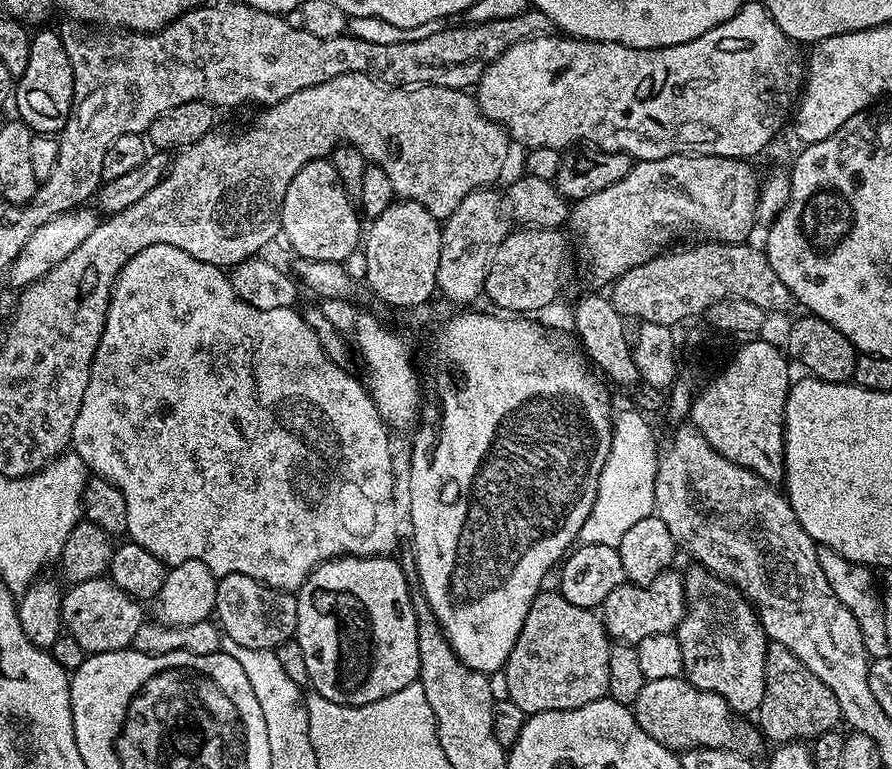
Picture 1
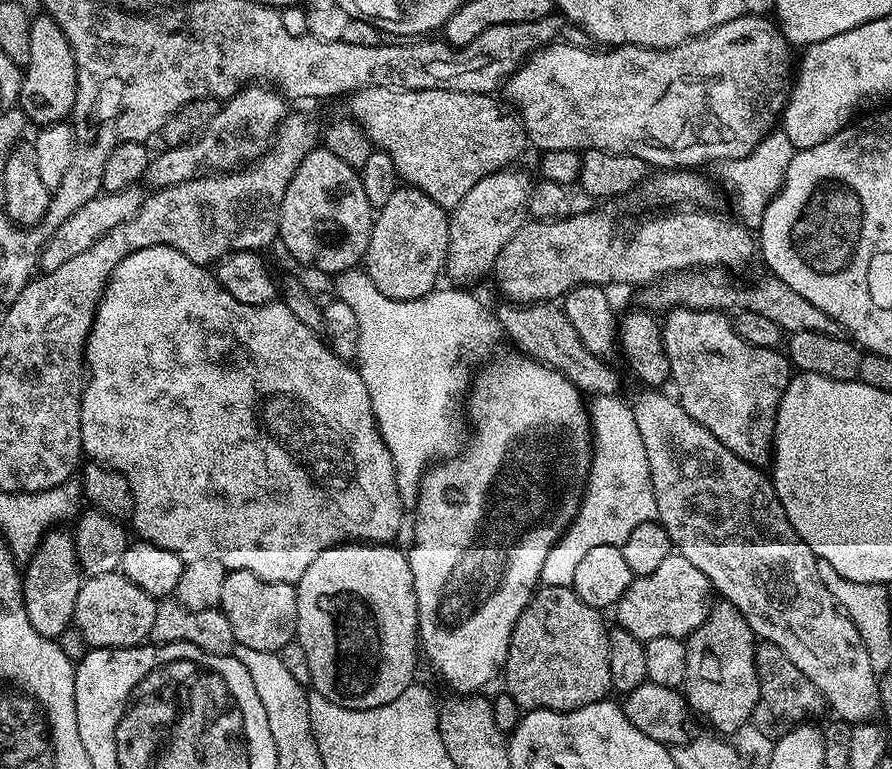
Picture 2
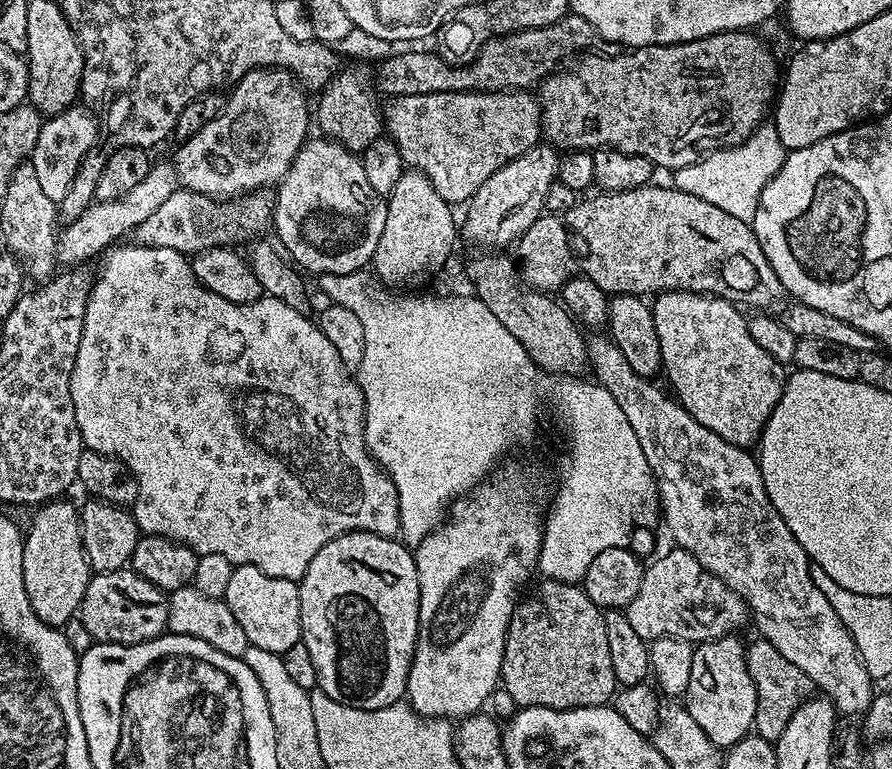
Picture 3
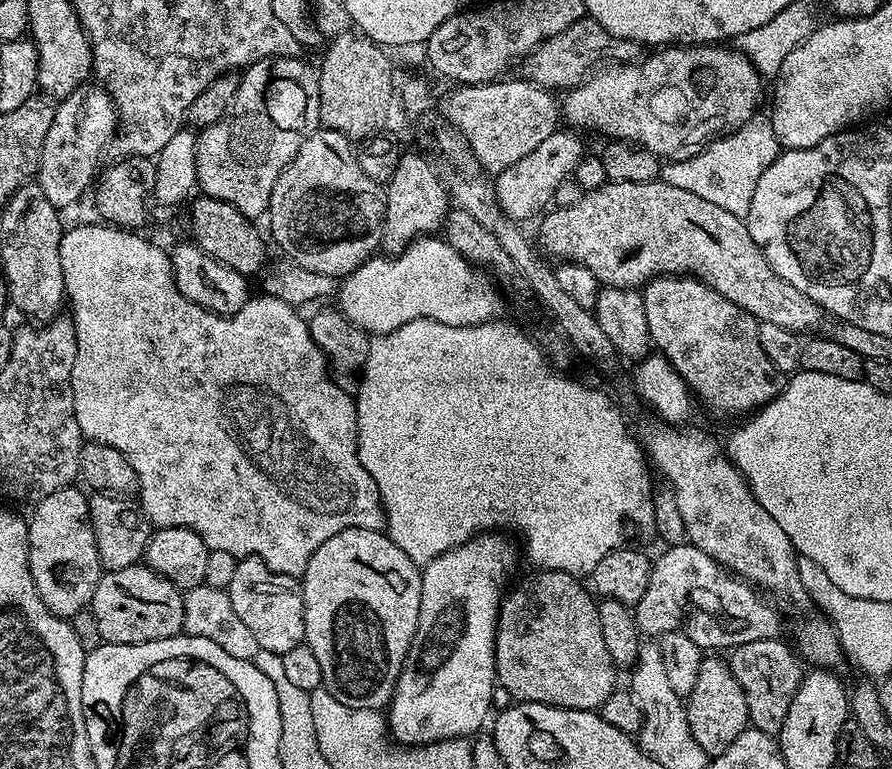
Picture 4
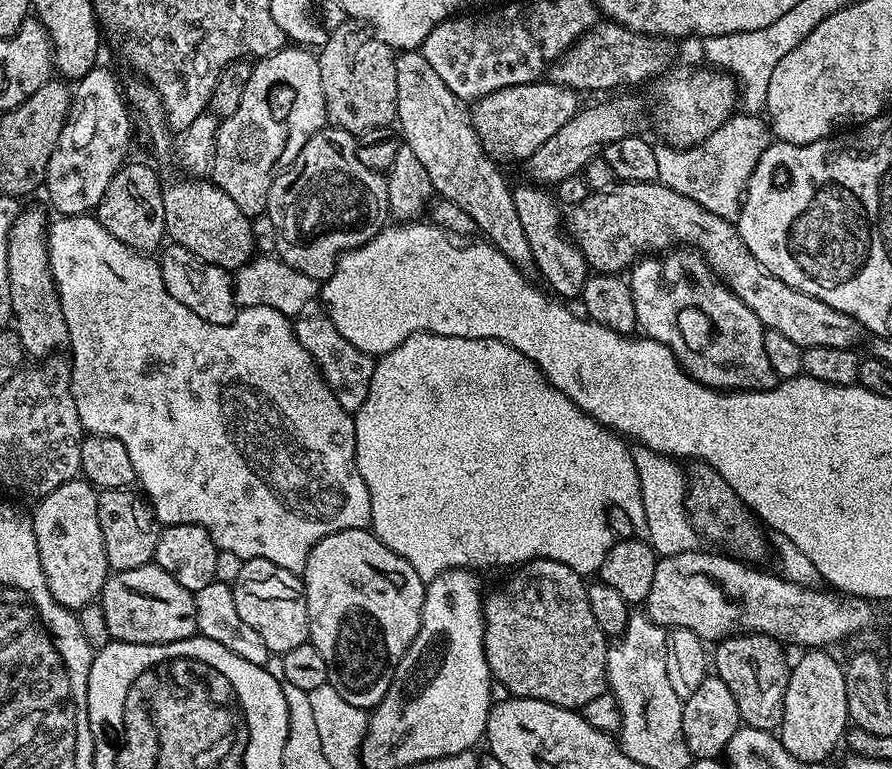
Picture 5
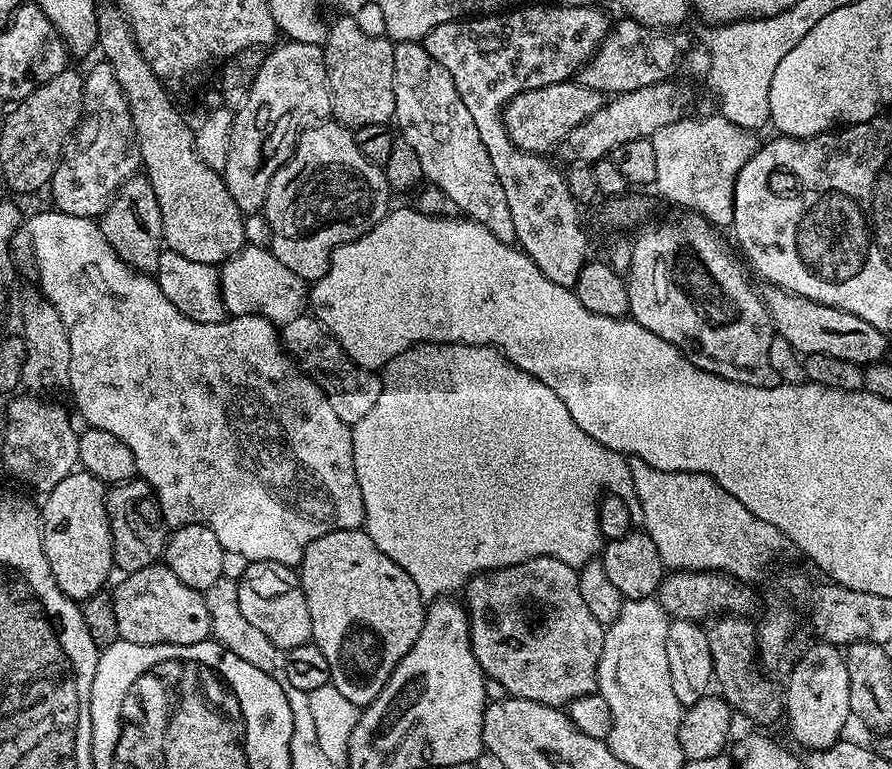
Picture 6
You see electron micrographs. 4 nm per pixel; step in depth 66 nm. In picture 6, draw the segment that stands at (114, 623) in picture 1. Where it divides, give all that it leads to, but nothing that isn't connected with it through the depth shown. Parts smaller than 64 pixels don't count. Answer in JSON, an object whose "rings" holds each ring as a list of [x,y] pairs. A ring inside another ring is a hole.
{"rings":[[[162,562],[151,564],[137,572],[129,572],[123,577],[123,579],[124,581],[122,581],[116,589],[111,589],[110,592],[112,597],[112,609],[114,610],[114,622],[118,626],[120,639],[125,640],[126,642],[134,642],[135,644],[177,644],[178,646],[190,646],[191,644],[197,644],[198,642],[209,639],[209,637],[212,636],[210,610],[206,610],[204,594],[198,590],[194,590],[190,586],[186,586],[186,582],[181,582],[179,578],[174,575],[174,570],[167,568]]]}

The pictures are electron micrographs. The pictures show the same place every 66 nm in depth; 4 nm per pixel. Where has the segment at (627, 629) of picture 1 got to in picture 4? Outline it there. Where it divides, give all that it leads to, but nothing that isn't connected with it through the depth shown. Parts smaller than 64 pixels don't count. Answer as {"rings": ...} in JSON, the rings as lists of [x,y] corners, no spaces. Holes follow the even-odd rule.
{"rings":[[[676,542],[668,546],[664,556],[655,557],[646,594],[634,606],[636,625],[648,638],[681,632],[701,650],[731,650],[746,642],[775,640],[781,635],[780,616],[763,598],[747,580],[714,562],[710,554],[702,554],[690,543]]]}

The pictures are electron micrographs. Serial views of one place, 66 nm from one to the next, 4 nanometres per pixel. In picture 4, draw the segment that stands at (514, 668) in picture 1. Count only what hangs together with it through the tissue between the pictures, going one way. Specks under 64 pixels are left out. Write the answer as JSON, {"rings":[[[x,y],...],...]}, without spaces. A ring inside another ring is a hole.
{"rings":[[[536,570],[533,573],[533,576],[526,577],[513,592],[509,591],[500,601],[500,617],[496,620],[496,678],[499,687],[510,690],[513,701],[516,702],[545,704],[555,708],[569,708],[583,712],[598,710],[604,705],[606,698],[610,698],[610,694],[617,691],[616,672],[618,673],[618,668],[610,658],[610,650],[606,650],[606,638],[602,638],[602,626],[598,622],[598,610],[596,609],[597,601],[587,587],[584,589],[580,585],[583,583],[577,577],[558,570],[550,570],[549,572]]]}

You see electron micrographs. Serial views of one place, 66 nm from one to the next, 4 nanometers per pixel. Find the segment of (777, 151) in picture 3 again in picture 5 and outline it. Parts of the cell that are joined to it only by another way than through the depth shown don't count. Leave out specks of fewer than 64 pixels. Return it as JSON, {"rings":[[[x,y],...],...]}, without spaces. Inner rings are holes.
{"rings":[[[738,112],[700,144],[673,146],[661,144],[655,147],[658,165],[658,182],[682,194],[704,209],[730,221],[740,215],[744,192],[758,159],[772,143],[771,127],[761,116]]]}

